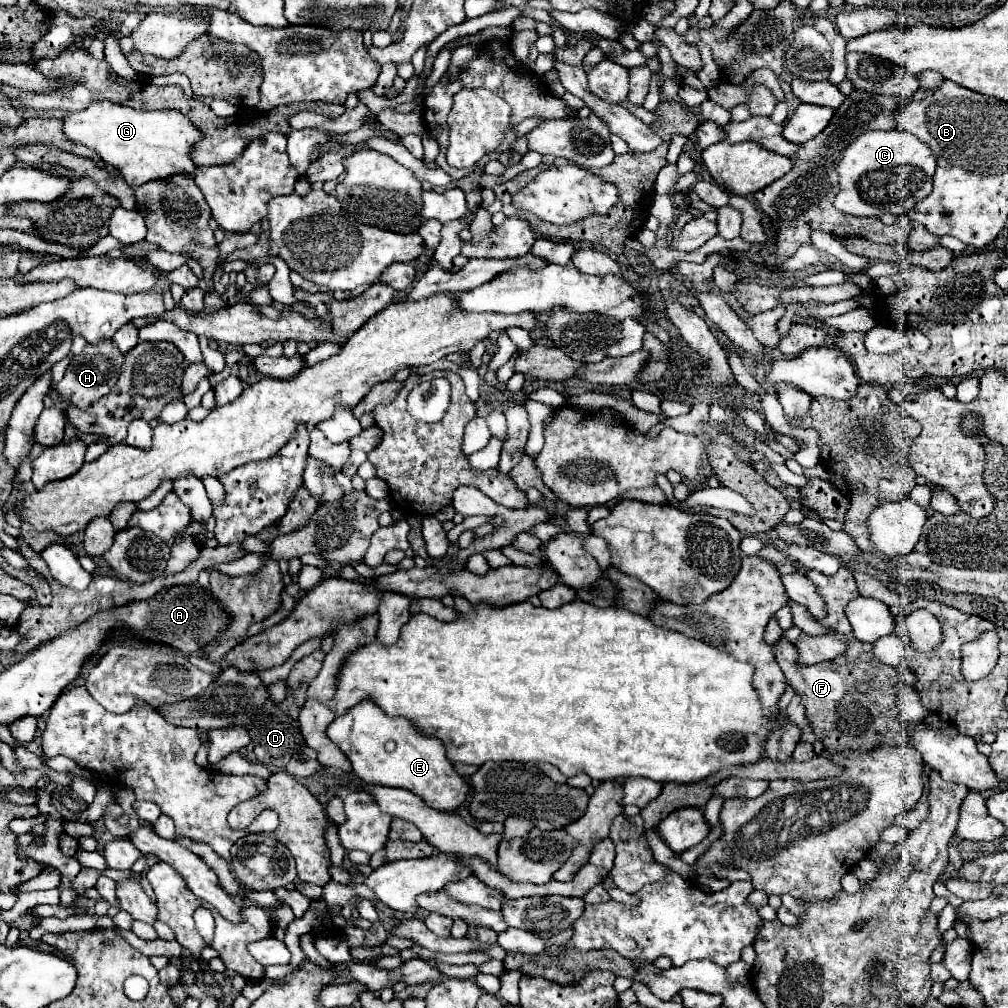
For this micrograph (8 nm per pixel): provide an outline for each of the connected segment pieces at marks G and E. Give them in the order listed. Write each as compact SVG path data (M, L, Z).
M97 101L83 111L67 113L63 121L63 131L71 141L95 149L103 161L121 171L123 179L131 187L167 179L175 173L187 173L189 177L195 175L197 165L191 159L191 149L203 139L203 133L175 109L135 111L111 101Z
M361 701L345 715L335 717L327 729L327 737L349 757L355 775L365 783L403 787L437 811L455 811L469 795L469 783L453 769L439 739L423 737L403 717L387 717L373 701Z

